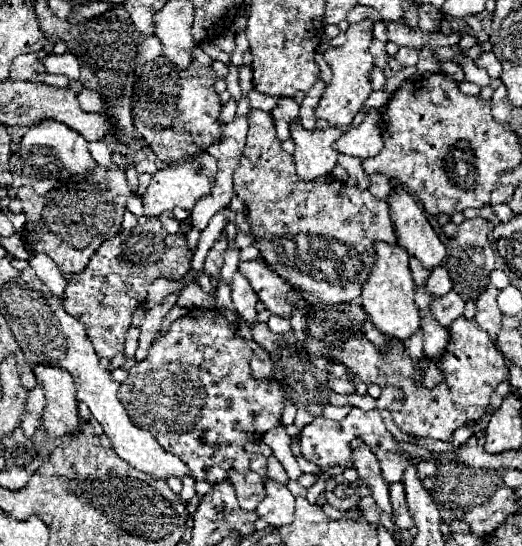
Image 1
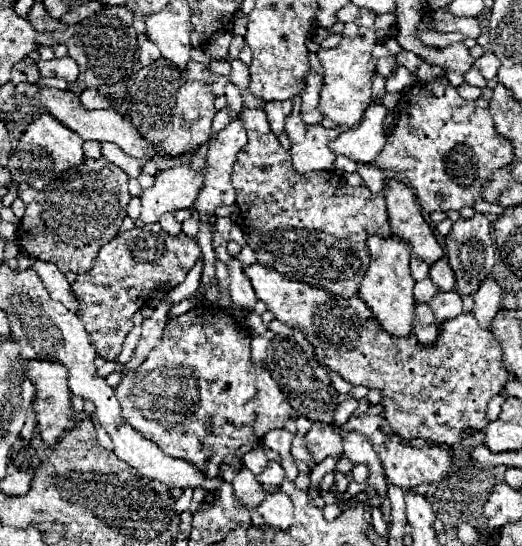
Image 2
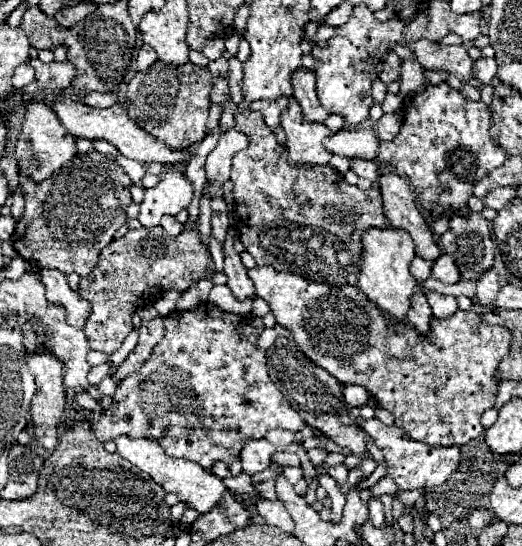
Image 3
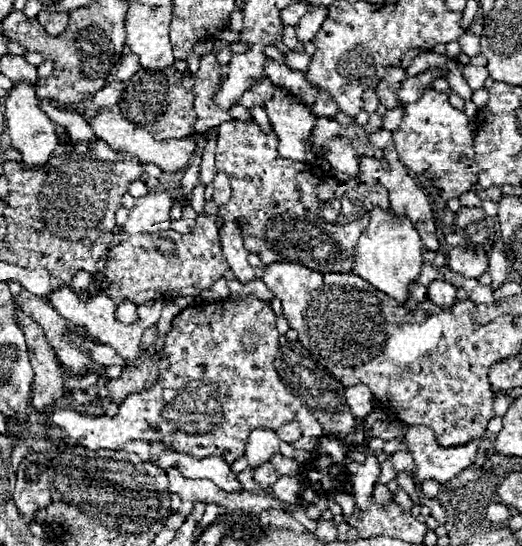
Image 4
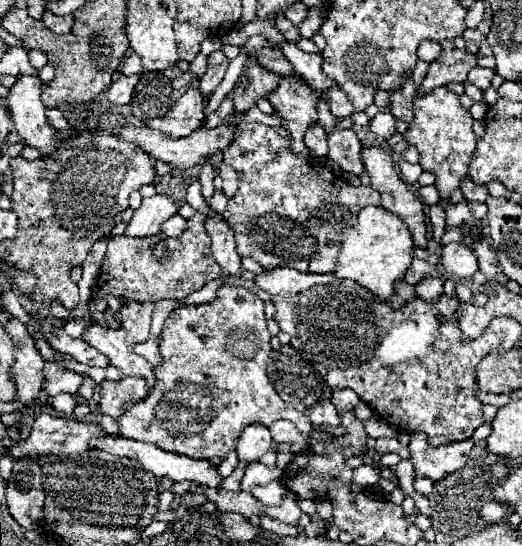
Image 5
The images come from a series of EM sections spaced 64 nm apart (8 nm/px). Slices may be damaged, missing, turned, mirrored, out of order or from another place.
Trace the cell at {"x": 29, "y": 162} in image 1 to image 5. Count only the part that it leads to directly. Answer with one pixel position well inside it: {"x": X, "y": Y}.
{"x": 24, "y": 101}

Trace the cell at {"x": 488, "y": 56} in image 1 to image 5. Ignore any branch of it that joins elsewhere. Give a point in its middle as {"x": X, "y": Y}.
{"x": 481, "y": 77}

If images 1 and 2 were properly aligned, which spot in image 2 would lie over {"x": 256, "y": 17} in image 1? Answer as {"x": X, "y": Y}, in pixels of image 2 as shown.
{"x": 256, "y": 17}

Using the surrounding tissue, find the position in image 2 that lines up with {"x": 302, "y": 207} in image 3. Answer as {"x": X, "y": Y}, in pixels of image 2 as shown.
{"x": 302, "y": 207}

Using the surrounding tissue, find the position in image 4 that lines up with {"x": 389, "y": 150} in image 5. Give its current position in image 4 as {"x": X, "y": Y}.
{"x": 380, "y": 152}

